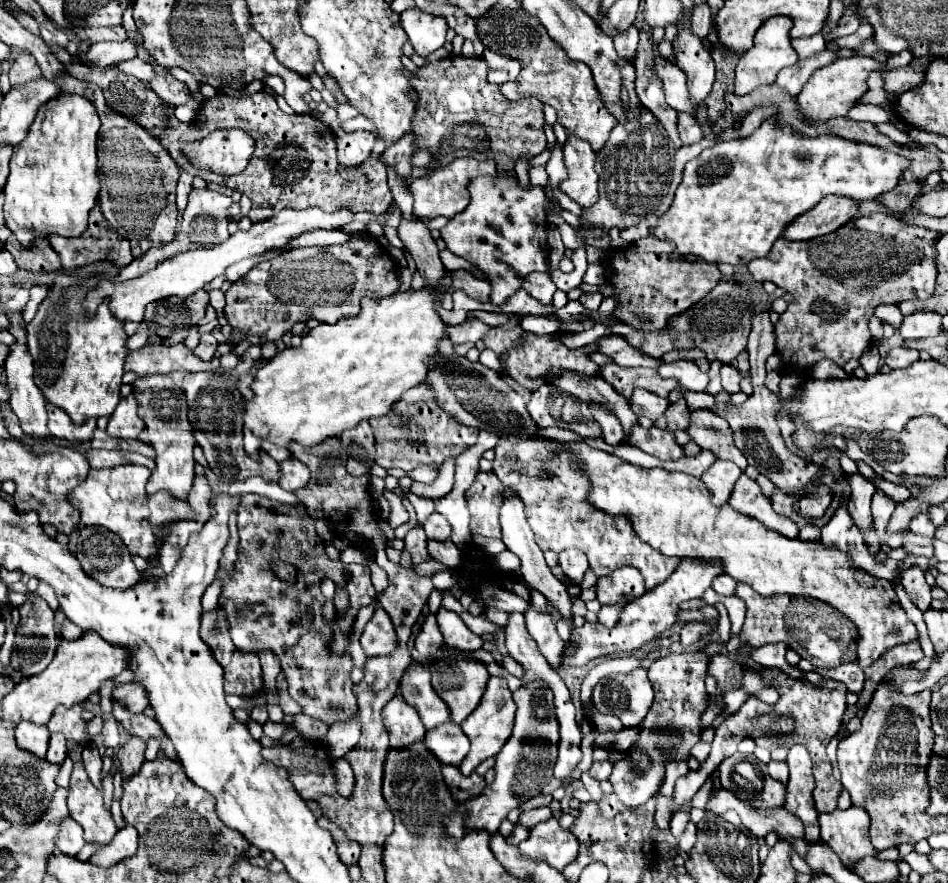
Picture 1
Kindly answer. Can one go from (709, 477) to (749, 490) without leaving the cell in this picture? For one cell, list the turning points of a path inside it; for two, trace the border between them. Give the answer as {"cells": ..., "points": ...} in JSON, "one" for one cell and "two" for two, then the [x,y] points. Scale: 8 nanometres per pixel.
{"cells":"two","points":[[728,504],[731,493],[733,492],[733,489],[735,488],[735,485],[737,484],[739,477],[742,474],[744,474]]}

